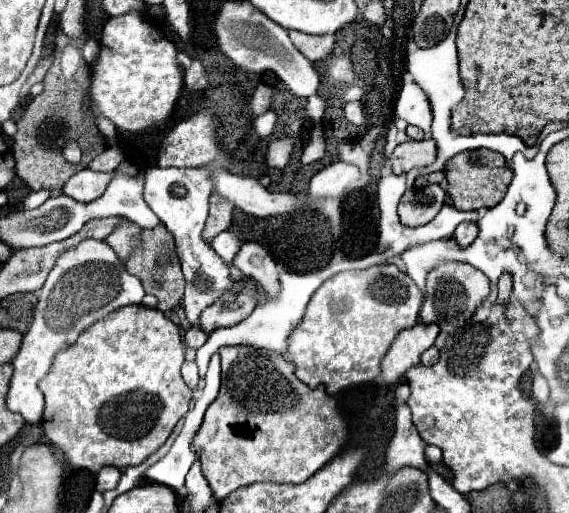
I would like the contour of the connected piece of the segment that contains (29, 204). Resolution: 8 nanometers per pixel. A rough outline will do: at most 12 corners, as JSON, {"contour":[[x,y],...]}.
{"contour":[[31,191],[23,209],[41,207],[49,199],[49,191]]}

